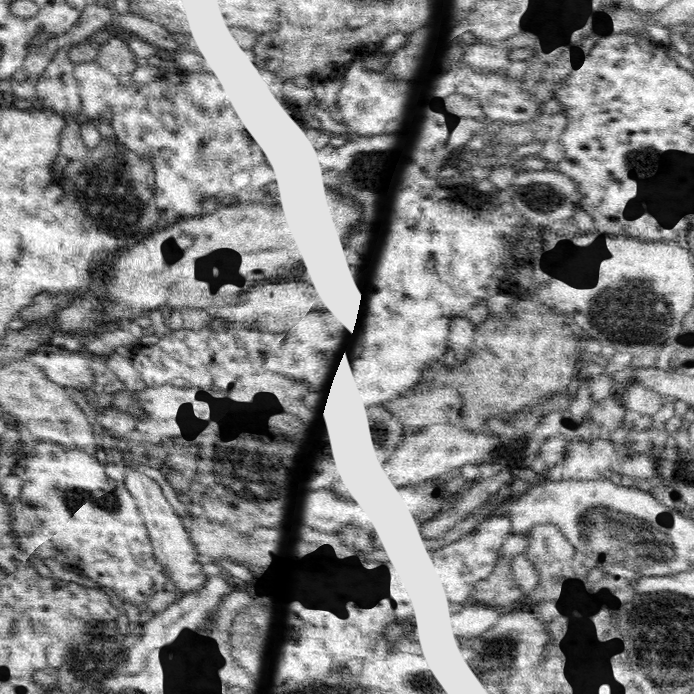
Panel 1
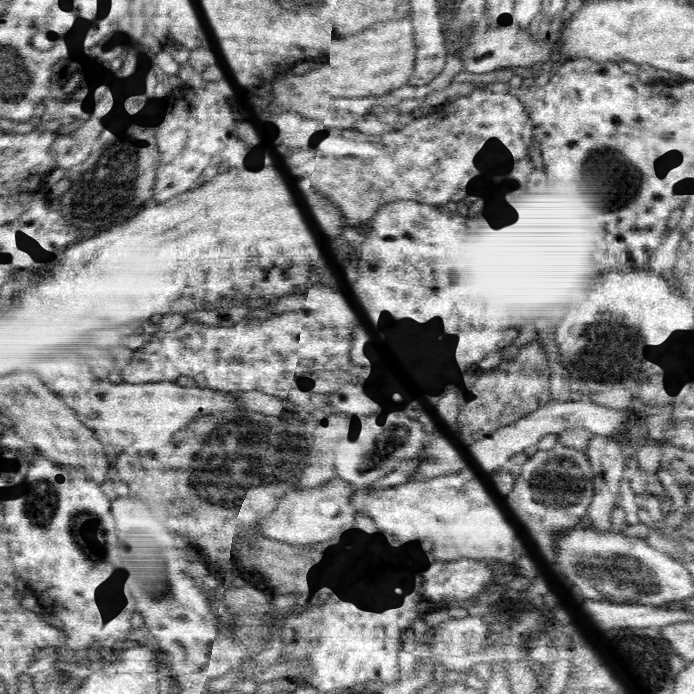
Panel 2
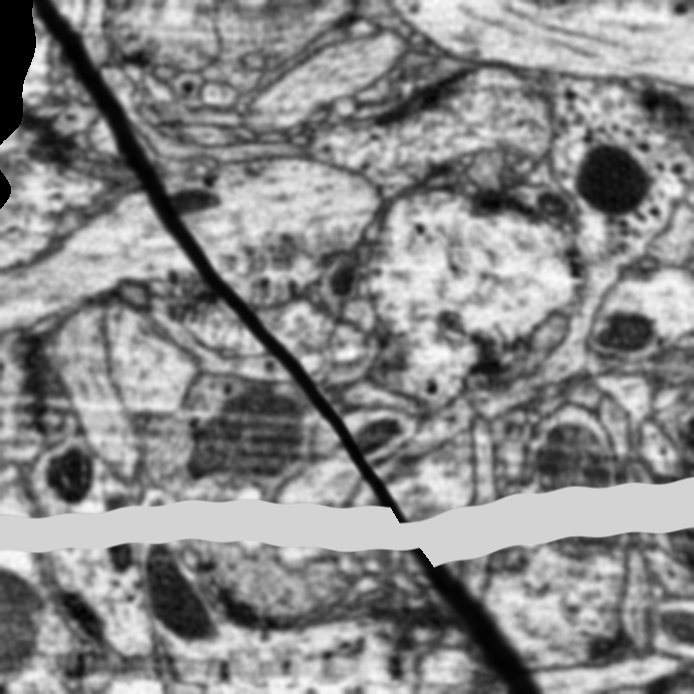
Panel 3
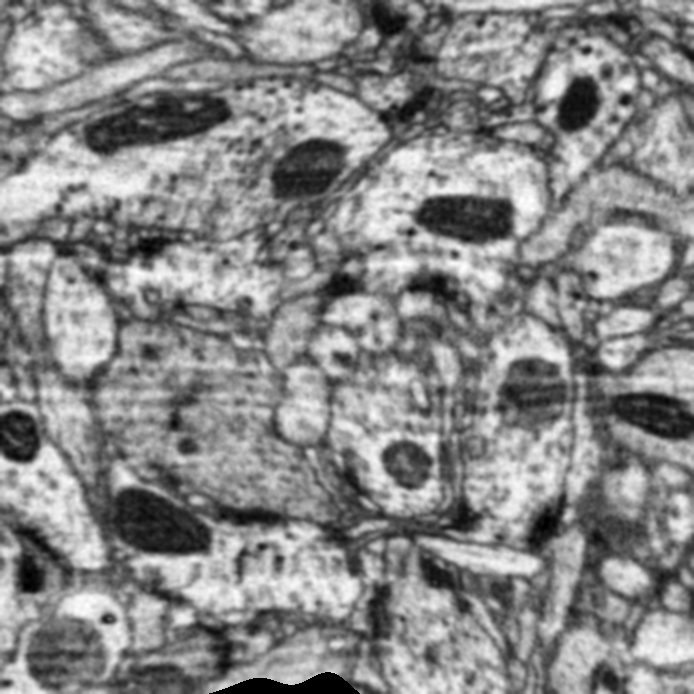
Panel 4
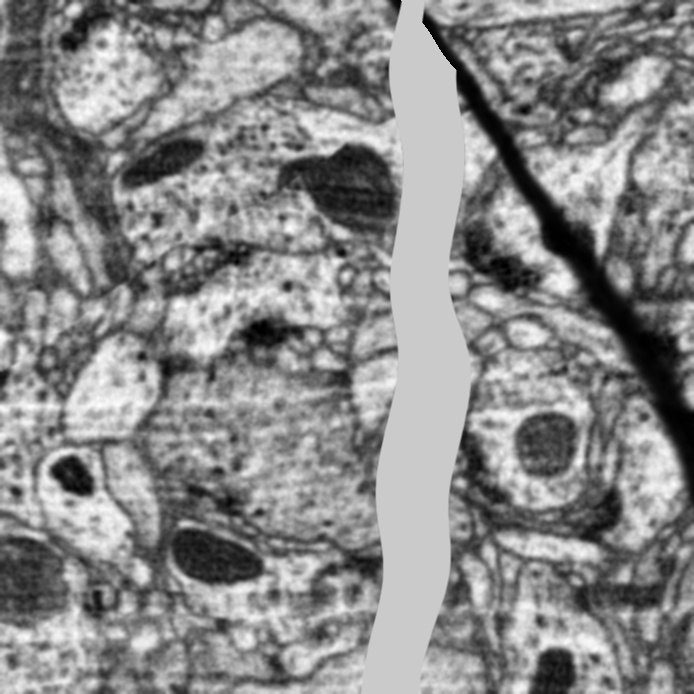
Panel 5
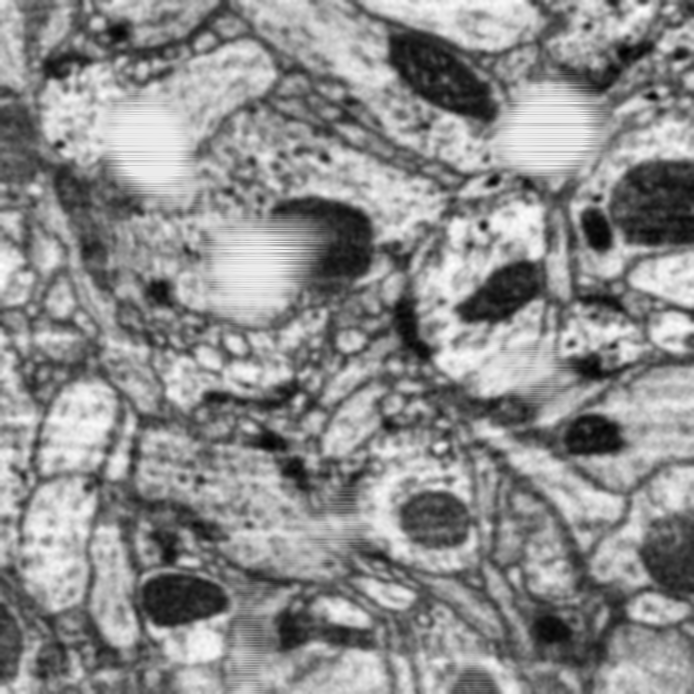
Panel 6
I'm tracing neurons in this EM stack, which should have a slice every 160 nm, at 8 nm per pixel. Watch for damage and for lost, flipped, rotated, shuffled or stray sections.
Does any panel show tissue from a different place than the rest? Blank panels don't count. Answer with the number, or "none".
none

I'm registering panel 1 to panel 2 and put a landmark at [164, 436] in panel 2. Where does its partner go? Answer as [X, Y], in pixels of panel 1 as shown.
[162, 437]

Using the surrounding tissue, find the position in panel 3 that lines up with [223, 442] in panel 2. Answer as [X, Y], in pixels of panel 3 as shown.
[238, 412]

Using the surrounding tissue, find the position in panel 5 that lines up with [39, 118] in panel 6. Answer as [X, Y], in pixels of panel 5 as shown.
[55, 69]

